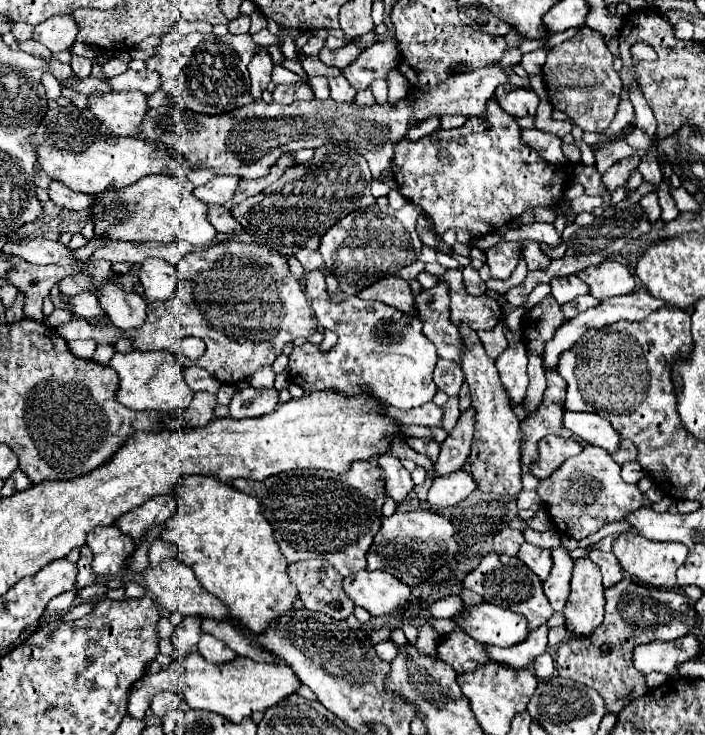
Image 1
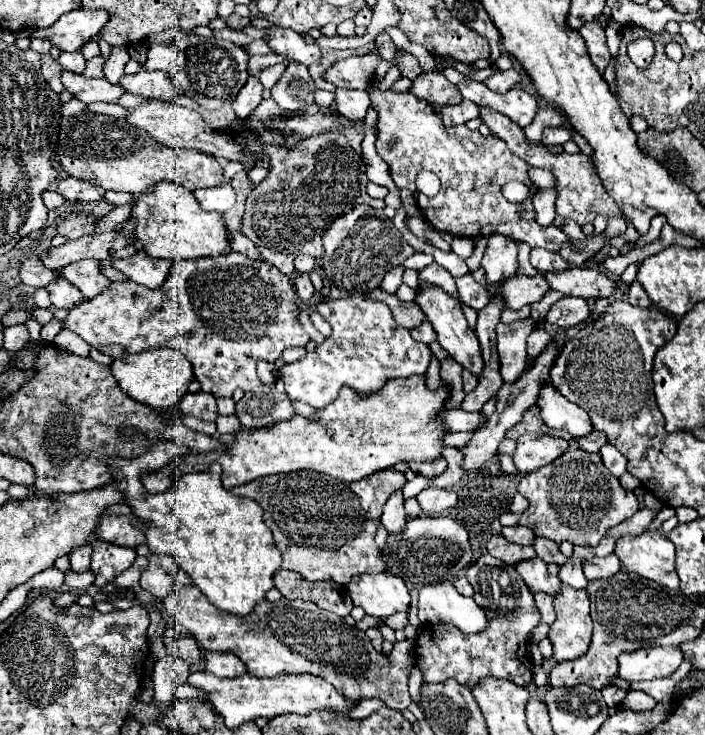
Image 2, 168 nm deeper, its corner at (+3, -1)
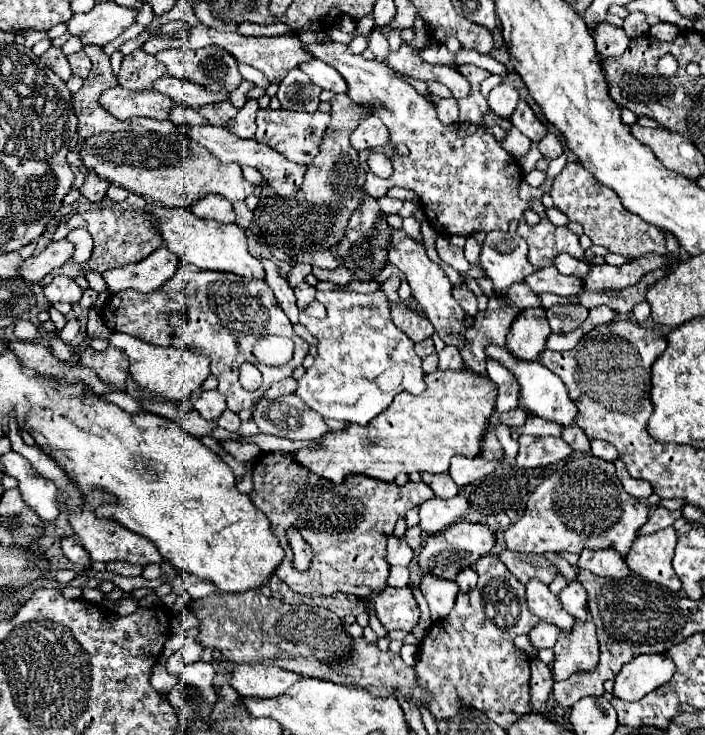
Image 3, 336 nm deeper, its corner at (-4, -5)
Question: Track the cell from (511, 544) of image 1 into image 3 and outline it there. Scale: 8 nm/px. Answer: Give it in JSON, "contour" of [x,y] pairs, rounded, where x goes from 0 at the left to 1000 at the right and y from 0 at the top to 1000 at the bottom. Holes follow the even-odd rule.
{"contour":[[[715,746],[709,751],[709,762],[740,795],[746,795],[752,786],[763,786],[772,795],[780,795],[791,778],[769,754],[732,754]]]}

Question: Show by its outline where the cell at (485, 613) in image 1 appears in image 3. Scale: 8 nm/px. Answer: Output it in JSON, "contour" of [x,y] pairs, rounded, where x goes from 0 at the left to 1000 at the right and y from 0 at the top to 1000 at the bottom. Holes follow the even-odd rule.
{"contour":[[[601,784],[596,792],[596,803],[610,824],[610,838],[613,846],[627,844],[638,835],[638,830],[644,827],[647,811],[652,805],[650,795],[644,789],[627,789],[618,784]]]}

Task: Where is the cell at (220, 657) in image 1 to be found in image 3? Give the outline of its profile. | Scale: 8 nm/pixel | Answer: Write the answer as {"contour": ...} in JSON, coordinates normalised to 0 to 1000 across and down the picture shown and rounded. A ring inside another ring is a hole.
{"contour":[[[338,903],[326,914],[326,933],[340,947],[389,950],[426,925],[423,914],[406,914],[389,903]]]}

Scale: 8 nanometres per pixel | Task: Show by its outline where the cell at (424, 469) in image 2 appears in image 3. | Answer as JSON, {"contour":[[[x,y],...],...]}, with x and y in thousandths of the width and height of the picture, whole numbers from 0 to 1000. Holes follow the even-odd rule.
{"contour":[[[599,645],[599,653],[618,669],[618,675],[624,678],[641,678],[650,669],[650,661],[644,659],[644,653],[638,653],[638,645]]]}

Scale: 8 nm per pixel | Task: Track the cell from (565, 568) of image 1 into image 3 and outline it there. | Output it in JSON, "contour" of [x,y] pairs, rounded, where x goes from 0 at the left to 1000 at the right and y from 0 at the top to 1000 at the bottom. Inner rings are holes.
{"contour":[[[763,846],[755,857],[752,857],[752,871],[760,882],[786,882],[789,868],[791,868],[791,854],[786,854],[786,849],[769,849]]]}

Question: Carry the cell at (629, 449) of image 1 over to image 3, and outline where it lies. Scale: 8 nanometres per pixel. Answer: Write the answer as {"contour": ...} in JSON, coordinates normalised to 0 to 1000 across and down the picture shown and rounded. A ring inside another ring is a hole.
{"contour":[[[803,580],[797,585],[797,596],[811,607],[811,612],[837,615],[837,599],[834,599],[834,593],[820,580]]]}

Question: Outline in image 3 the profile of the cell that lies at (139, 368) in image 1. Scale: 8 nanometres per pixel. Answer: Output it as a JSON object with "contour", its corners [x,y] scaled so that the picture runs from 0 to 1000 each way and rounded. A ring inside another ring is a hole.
{"contour":[[[162,452],[153,465],[156,465],[156,471],[170,473],[182,484],[187,517],[193,520],[199,533],[204,533],[204,539],[210,539],[216,544],[261,544],[278,528],[284,528],[284,522],[298,509],[295,487],[278,484],[270,476],[258,476],[258,473],[247,473],[247,471],[241,471],[241,473],[216,471],[216,468],[207,468],[176,452]]]}

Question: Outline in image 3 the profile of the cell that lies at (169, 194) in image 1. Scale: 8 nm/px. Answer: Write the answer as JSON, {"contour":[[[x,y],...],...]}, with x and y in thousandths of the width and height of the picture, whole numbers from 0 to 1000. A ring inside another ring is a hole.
{"contour":[[[216,278],[213,291],[221,297],[224,318],[233,332],[252,348],[255,359],[275,359],[284,367],[332,370],[349,378],[374,378],[372,359],[352,343],[349,316],[335,305],[309,305],[309,299],[281,299],[270,283],[235,283],[233,278]]]}

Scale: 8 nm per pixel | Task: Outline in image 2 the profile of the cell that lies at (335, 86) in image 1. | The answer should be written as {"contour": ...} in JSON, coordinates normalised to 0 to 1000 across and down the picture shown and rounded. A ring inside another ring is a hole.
{"contour":[[[478,120],[475,125],[475,150],[489,158],[495,166],[509,166],[518,161],[521,147],[523,147],[521,125],[518,122],[487,122]]]}

